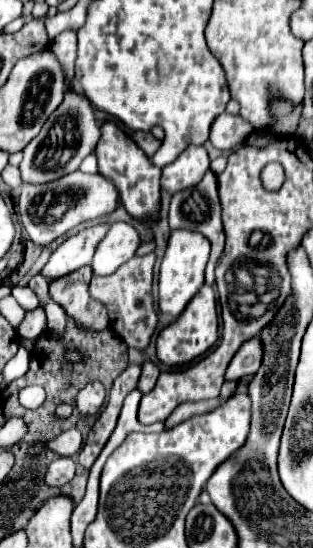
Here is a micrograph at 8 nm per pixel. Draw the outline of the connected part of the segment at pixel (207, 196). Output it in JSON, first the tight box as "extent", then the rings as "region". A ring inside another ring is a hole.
{"extent":[169,171,225,285],"region":[[[207,171],[203,181],[195,189],[185,189],[185,191],[173,195],[171,207],[169,207],[169,225],[171,225],[171,229],[181,229],[181,225],[193,225],[193,229],[197,229],[211,241],[211,259],[207,263],[205,283],[213,285],[215,267],[221,259],[223,245],[225,245],[225,233],[223,233],[223,225],[221,225],[221,207],[219,207],[219,197],[217,197],[217,177],[213,175],[213,171]]]}

